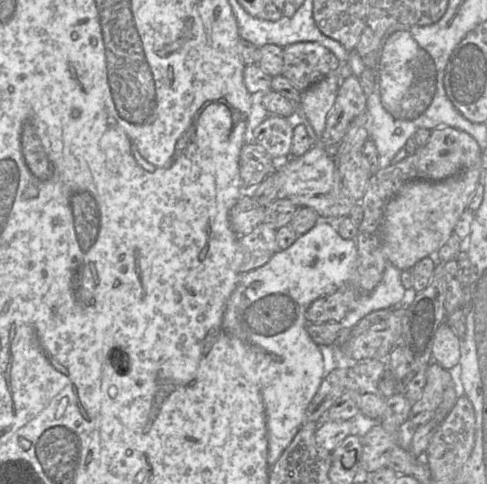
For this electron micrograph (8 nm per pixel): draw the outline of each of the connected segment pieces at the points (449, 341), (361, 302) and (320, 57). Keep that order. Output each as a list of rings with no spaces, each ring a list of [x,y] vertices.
[[[446,321],[435,333],[431,354],[432,360],[446,370],[460,362],[460,339]]]
[[[388,262],[380,283],[370,294],[358,299],[354,308],[338,322],[341,328],[350,329],[374,311],[396,307],[403,303],[406,299],[406,289],[401,282],[401,271]]]
[[[297,42],[283,47],[282,76],[298,90],[304,91],[330,73],[336,73],[341,62],[318,42]]]

